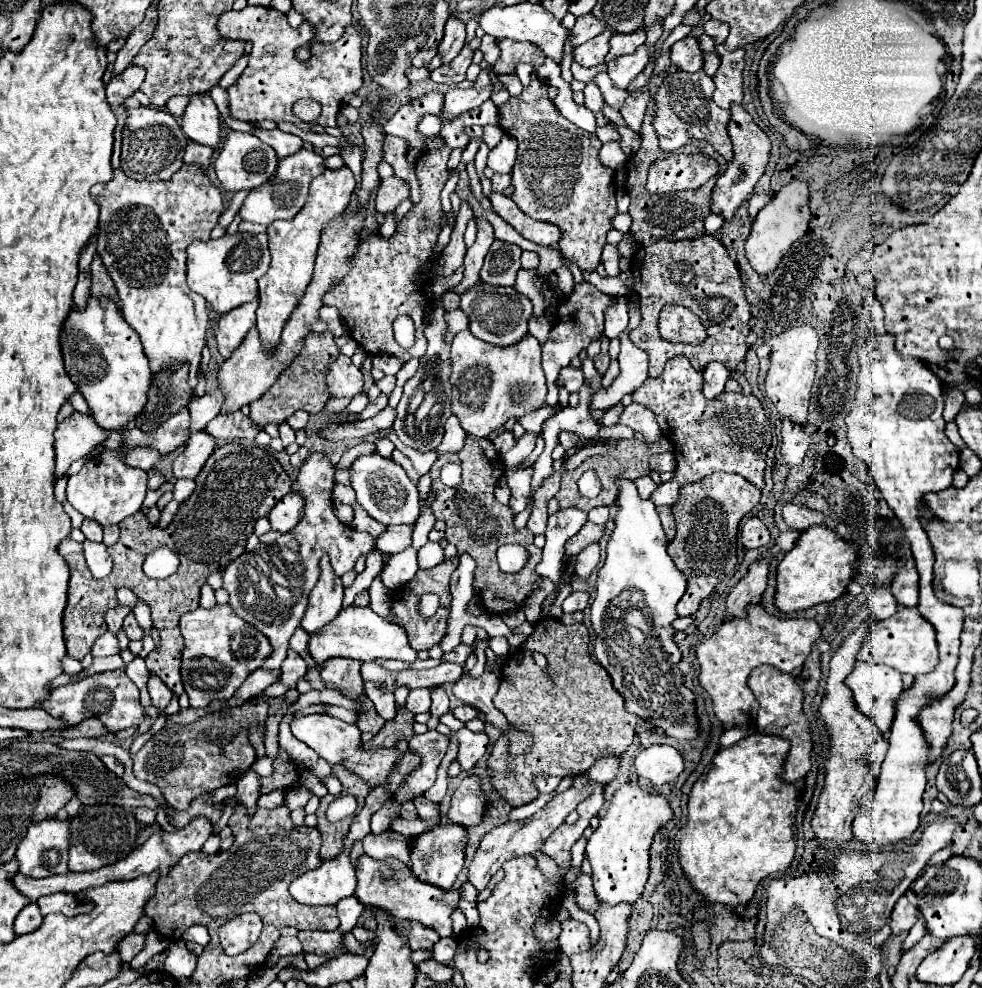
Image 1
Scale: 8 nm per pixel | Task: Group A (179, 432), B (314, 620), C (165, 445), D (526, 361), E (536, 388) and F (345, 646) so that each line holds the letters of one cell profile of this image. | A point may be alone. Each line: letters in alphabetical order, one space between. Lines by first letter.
A C
B
D E
F

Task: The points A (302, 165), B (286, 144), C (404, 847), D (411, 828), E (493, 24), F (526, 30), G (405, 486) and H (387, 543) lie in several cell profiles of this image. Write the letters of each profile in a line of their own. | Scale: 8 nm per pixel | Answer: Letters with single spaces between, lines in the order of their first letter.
A
B
C
D
E F
G
H

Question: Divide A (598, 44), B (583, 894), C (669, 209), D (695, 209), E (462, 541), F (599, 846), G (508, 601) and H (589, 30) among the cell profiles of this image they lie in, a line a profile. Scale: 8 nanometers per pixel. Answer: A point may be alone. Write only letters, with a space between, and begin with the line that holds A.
A
B
C D
E G
F
H

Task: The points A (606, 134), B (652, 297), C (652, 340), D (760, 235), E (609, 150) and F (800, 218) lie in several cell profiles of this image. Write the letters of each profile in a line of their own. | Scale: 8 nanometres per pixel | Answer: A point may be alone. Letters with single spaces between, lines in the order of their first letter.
A
B C
D F
E

